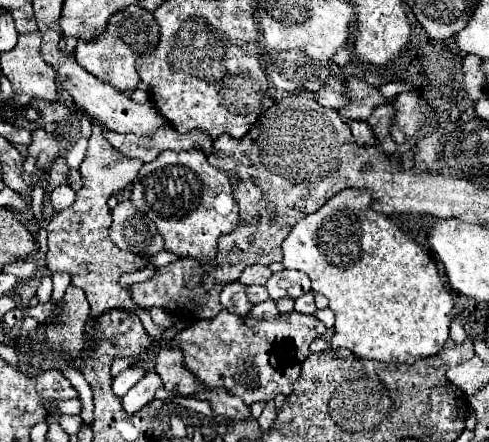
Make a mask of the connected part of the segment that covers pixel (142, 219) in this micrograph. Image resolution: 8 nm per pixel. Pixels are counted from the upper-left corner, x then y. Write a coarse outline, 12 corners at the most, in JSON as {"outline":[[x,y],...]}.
{"outline":[[131,201],[111,211],[111,241],[141,257],[163,249],[155,223]]}

